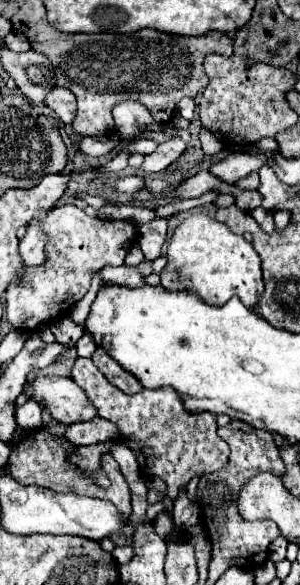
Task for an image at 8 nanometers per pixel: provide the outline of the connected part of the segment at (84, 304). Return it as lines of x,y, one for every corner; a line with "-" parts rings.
99,272
95,273
92,277
91,286
86,295
78,301
72,311
70,312
70,319
76,324
84,326
84,323
89,315
91,305
95,300
97,293
100,289
100,277

